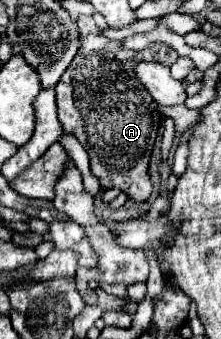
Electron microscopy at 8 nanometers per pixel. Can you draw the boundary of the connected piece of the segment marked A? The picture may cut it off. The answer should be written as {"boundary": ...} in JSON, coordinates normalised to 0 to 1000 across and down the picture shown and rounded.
{"boundary":[[[357,50],[348,74],[357,150],[249,251],[267,357],[403,451],[412,504],[457,534],[457,552],[538,552],[566,569],[620,563],[620,593],[656,593],[683,575],[665,487],[729,375],[729,333],[692,286],[602,227],[602,180],[729,180],[774,192],[810,162],[747,127],[692,127],[629,156],[575,150],[538,121],[475,115],[421,50]]]}

